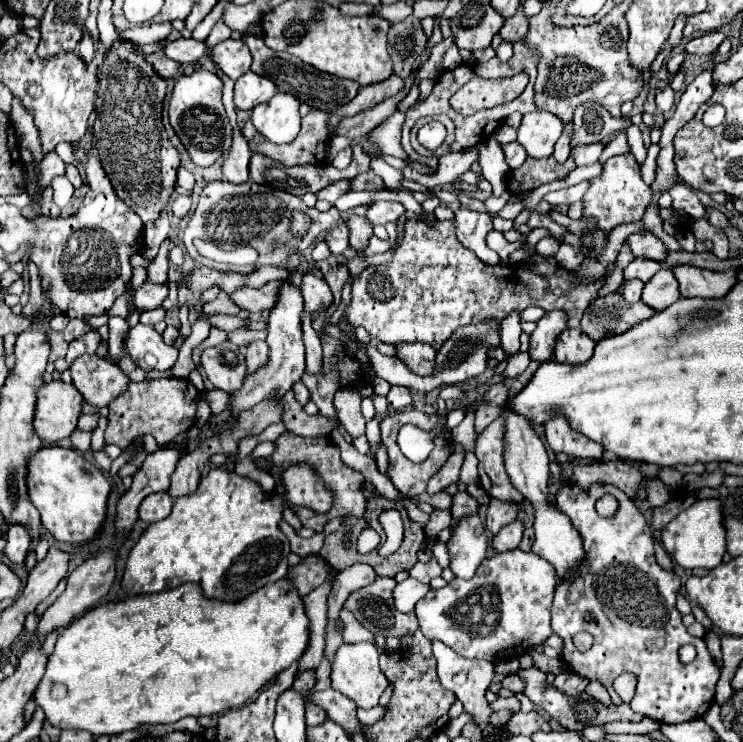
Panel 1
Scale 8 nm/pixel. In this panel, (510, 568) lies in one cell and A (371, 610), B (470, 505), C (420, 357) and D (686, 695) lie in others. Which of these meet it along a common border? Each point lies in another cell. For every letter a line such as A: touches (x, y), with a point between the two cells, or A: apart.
A: touches (417, 619)
B: apart
C: apart
D: touches (550, 611)

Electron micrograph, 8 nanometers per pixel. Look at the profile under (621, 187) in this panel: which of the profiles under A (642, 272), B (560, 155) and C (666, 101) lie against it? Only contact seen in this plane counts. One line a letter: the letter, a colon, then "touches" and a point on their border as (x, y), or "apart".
A: apart
B: apart
C: apart

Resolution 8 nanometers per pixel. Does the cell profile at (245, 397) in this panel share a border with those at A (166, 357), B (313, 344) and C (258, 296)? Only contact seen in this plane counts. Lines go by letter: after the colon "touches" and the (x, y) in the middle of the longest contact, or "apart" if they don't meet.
A: apart
B: touches (302, 340)
C: touches (277, 295)

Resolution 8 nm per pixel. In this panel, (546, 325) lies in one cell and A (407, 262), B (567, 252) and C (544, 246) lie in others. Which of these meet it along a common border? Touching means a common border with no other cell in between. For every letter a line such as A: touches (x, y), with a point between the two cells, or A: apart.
A: touches (563, 312)
B: apart
C: apart

